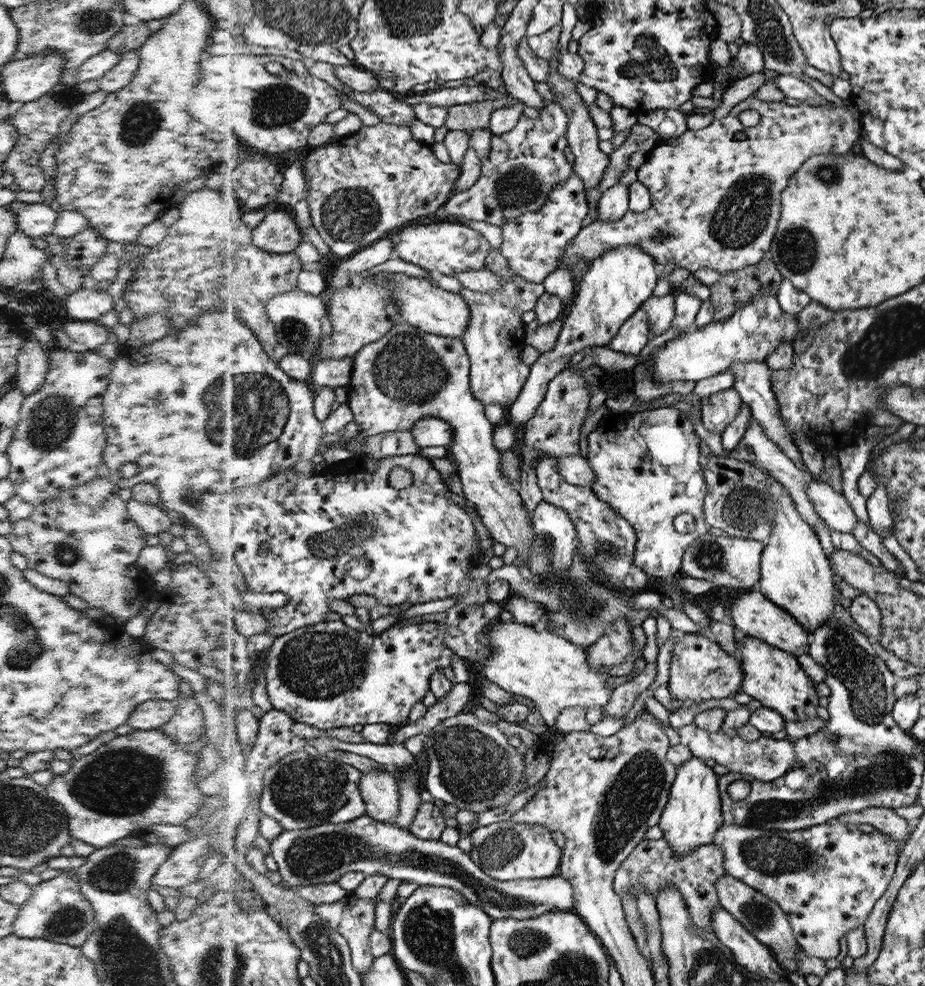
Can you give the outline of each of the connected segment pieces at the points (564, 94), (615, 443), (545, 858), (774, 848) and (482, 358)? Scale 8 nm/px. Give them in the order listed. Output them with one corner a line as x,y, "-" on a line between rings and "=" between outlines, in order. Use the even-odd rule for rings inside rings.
549,60
550,75
548,75
548,85
554,95
556,95
556,102
563,107
569,114
569,129
568,129
568,143
571,144
572,150
570,155
574,158
573,165
578,178
583,179
584,190
592,190
595,186
600,184
602,177
610,163
610,158
599,150
600,140
598,139
597,126
590,118
589,110
585,105
582,97
577,93
576,86
580,84
579,80
568,81
564,75
558,73
558,65
560,60
=
658,407
642,412
628,409
625,416
624,430
618,430
616,423
618,415
611,413
599,420
594,432
591,432
585,441
587,461
594,471
595,479
592,491
596,496
608,503
612,510
627,520
636,530
639,541
636,543
635,564
651,578
671,578
679,573
683,567
683,557
687,553
692,541
708,533
709,526
705,523
702,514
702,500
707,494
707,482
704,482
700,472
700,442
694,434
692,422
674,407
-
678,514
692,514
696,520
696,532
678,534
672,526
672,520
=
508,819
475,828
470,834
473,844
470,852
472,860
480,870
496,880
504,882
556,875
556,868
561,861
560,848
546,826
512,822
=
837,821
793,831
724,824
714,840
723,850
727,874
776,901
790,919
795,939
806,956
822,960
838,956
838,940
846,936
846,932
866,924
875,902
890,888
900,858
900,849
895,842
896,839
878,830
864,834
858,829
858,824
=
443,274
437,278
439,288
446,292
461,293
471,304
471,325
465,336
465,345
471,354
472,390
484,406
501,404
507,406
518,400
519,394
526,384
526,376
531,372
526,364
520,362
520,352
524,348
524,325
522,314
533,310
536,301
545,292
543,283
533,283
516,277
515,281
501,278
502,289
496,293
478,293
465,288
454,276

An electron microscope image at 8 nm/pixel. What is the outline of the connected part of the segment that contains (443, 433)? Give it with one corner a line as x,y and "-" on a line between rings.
428,417
417,422
412,432
421,448
451,446
455,441
455,428
447,420

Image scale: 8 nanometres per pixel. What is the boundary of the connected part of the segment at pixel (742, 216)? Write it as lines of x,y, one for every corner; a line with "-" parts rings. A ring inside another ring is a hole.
754,96
748,97
746,100
739,102
736,106
731,108
726,118
720,120
714,119
708,126
699,130
686,129
684,134
669,139
660,139
658,145
652,150
648,151
645,156
644,164
637,168
637,180
640,181
646,188
649,188
651,194
651,207
641,213
628,211
620,220
616,222
600,222
593,220
590,225
580,229
576,234
574,240
570,242
567,249
564,251
563,257
560,257
557,268
564,268
570,270
573,264
587,260
588,263
595,260
597,256
604,254
607,250
614,250
619,246
626,246
627,244
636,244
640,248
647,251
648,254
655,258
658,264
676,264
677,267
686,268
690,272
696,272
700,268
711,268
721,274
727,273
731,270
743,269
745,266
755,265
764,260
764,255
768,254
771,247
772,239
777,231
777,224
781,215
781,194
787,188
789,181
798,172
804,161
808,161
817,155
844,155
851,152
851,148
859,141
862,136
862,122
856,119
853,113
848,111
846,107
840,107
832,103
826,105
810,106
805,103
799,105
788,105
782,101
762,101
756,99
-
744,110
757,110
760,114
760,121
755,126
746,127
738,120
738,115

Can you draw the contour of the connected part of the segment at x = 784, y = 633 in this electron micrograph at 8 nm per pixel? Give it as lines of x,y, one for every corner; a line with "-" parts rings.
745,590
745,592
733,598
729,604
729,615
731,616
732,626
741,631
744,635
755,637
772,646
779,647
780,650
788,651
796,657
806,653
812,639
810,632
806,631
796,618
792,618
788,611
782,606
776,606
776,603
768,599
760,590

